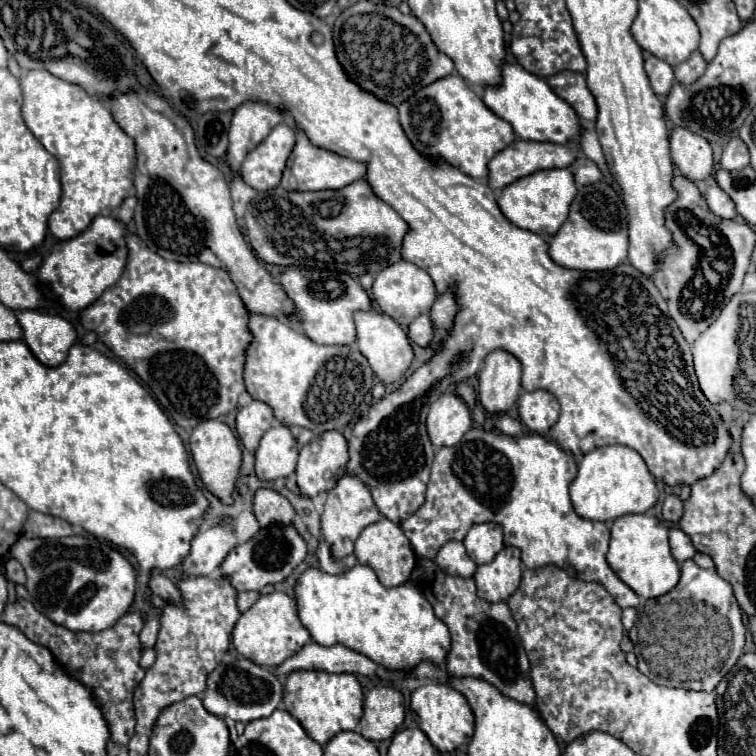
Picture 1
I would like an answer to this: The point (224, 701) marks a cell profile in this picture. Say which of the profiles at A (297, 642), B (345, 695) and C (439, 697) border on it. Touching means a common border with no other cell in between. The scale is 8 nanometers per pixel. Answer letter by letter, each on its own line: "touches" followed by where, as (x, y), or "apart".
A: touches (255, 662)
B: touches (281, 696)
C: apart

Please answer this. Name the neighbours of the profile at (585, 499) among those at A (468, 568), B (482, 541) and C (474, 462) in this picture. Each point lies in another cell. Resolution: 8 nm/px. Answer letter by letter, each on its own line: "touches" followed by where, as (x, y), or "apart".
A: apart
B: apart
C: touches (572, 503)

